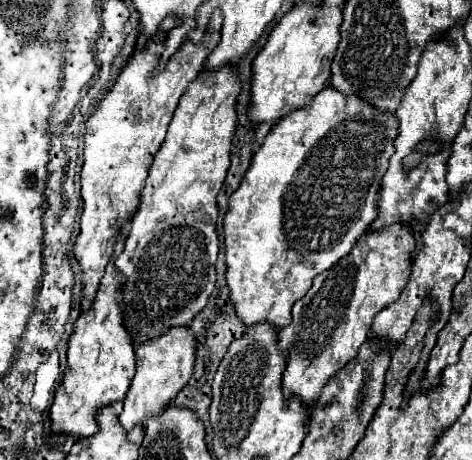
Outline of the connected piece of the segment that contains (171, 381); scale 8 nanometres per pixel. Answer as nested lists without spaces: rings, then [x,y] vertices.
[[[190,326],[170,328],[154,340],[148,340],[136,348],[136,376],[130,382],[128,396],[124,398],[124,410],[120,414],[120,424],[124,430],[132,430],[134,426],[142,426],[148,418],[160,414],[160,408],[166,408],[180,388],[184,388],[186,380],[192,376],[196,360],[196,338]]]

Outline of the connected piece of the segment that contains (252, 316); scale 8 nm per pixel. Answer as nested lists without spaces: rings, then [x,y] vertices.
[[[326,84],[324,90],[318,92],[304,108],[296,108],[296,110],[288,112],[284,116],[284,120],[276,122],[270,128],[268,136],[264,138],[260,148],[254,152],[252,162],[250,162],[238,190],[232,192],[230,208],[224,216],[224,234],[226,234],[224,244],[226,244],[226,266],[228,266],[226,280],[228,280],[228,288],[230,288],[230,300],[238,312],[240,320],[244,322],[244,326],[250,326],[256,322],[270,322],[276,328],[284,328],[290,320],[290,312],[292,312],[294,302],[300,300],[308,292],[314,276],[332,268],[332,264],[336,264],[340,258],[344,258],[354,248],[356,240],[366,232],[366,228],[370,228],[370,224],[378,216],[380,180],[388,170],[390,156],[396,152],[396,148],[394,148],[396,136],[398,136],[398,118],[394,116],[394,112],[380,112],[372,104],[358,98],[356,94],[342,94],[330,84]]]

